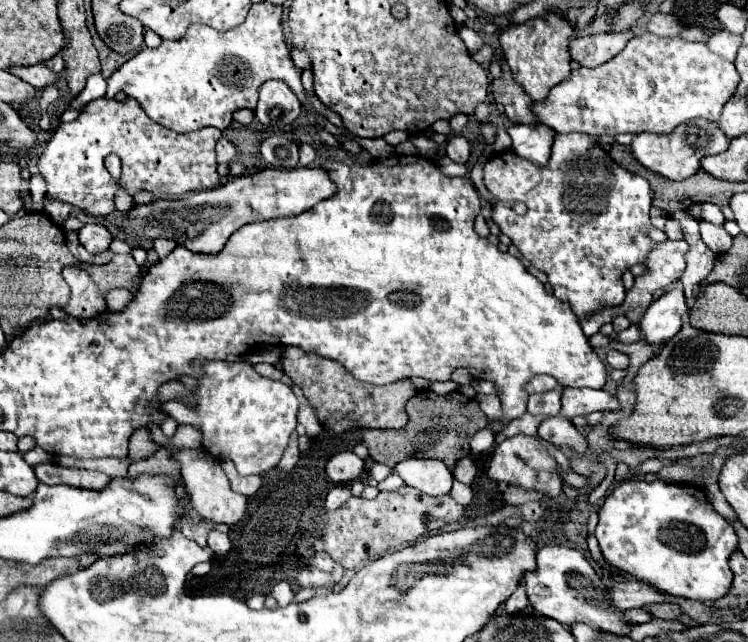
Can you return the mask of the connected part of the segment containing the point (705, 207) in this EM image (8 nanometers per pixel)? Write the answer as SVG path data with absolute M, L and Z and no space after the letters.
M702 204L702 218L712 222L712 224L718 224L718 226L722 226L726 220L722 210L716 204Z

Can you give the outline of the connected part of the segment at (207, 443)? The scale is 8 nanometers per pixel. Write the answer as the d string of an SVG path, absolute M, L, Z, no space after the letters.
M204 360L204 362L200 362L200 370L204 374L196 378L198 386L190 390L190 394L194 396L194 408L182 400L170 400L170 402L164 402L160 406L160 410L166 416L174 418L178 424L196 426L202 432L202 448L218 460L230 458L239 474L250 476L272 470L280 462L282 452L288 444L288 438L296 430L296 424L298 424L300 402L298 402L296 394L292 392L292 388L286 386L284 382L268 380L268 378L256 374L254 368L246 362L210 362L210 360Z

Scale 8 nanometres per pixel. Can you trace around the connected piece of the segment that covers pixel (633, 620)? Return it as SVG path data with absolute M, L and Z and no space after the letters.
M632 608L632 610L626 610L624 618L628 618L630 624L642 624L642 622L650 622L652 614L648 614L648 610L644 608Z

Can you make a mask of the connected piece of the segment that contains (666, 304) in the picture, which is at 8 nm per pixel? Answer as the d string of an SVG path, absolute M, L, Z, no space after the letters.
M682 288L668 290L662 298L654 300L642 320L638 322L640 338L648 344L662 344L674 338L682 326L682 314L688 310Z

